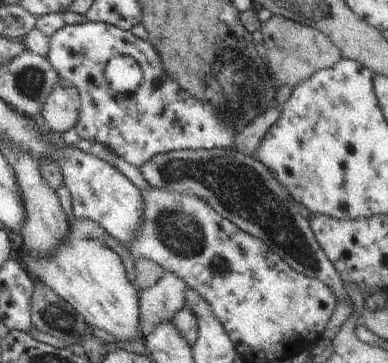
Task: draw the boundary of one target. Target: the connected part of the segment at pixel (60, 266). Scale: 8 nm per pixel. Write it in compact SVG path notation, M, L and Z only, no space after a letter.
M69 231L54 254L46 258L38 258L24 249L26 256L23 260L28 269L32 271L32 275L38 277L41 283L44 283L59 297L62 297L86 321L88 327L97 327L105 331L110 337L114 338L114 342L118 343L130 343L137 339L143 339L139 327L139 289L128 281L121 257L106 247L100 240L74 239Z

